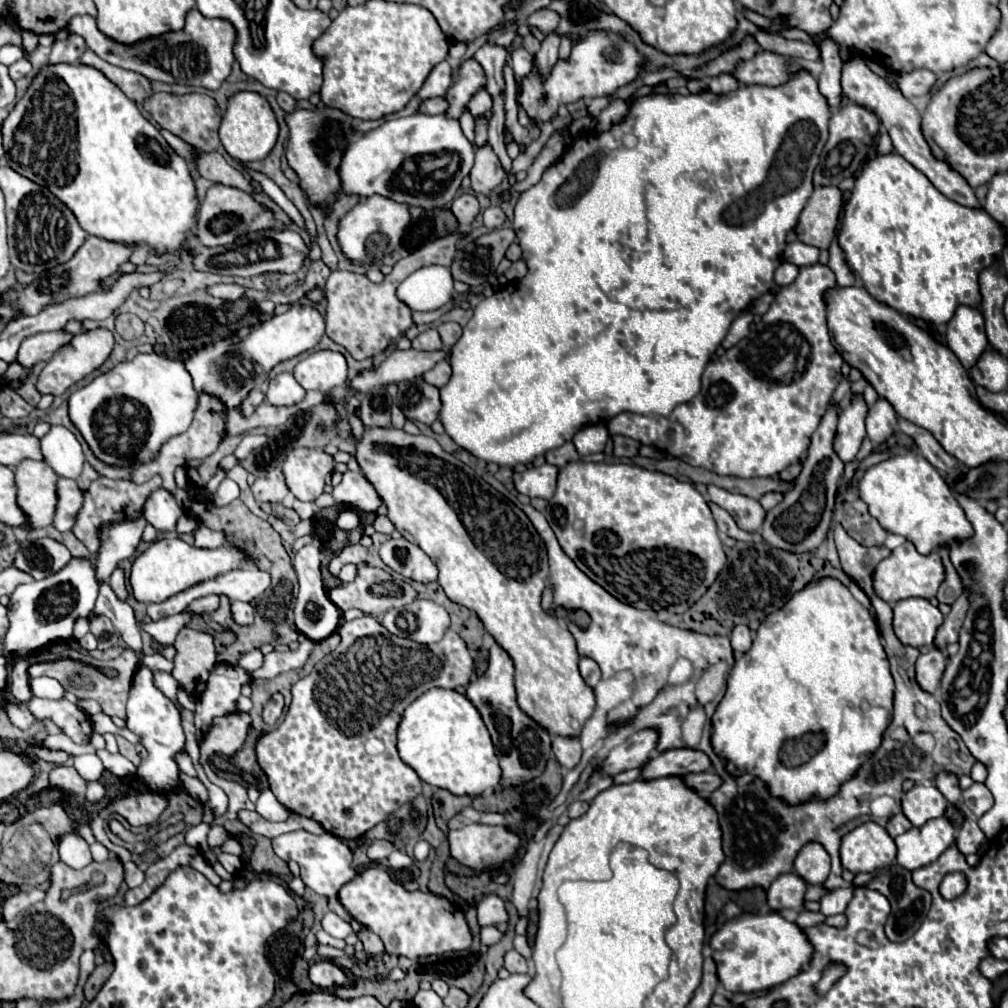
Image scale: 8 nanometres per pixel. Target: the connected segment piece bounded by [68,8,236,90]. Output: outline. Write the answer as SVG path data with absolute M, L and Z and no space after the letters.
M196 8L186 14L186 24L182 30L150 36L136 44L122 44L110 40L96 28L96 18L92 16L74 16L68 24L68 30L82 36L86 40L86 46L108 64L138 72L148 80L160 80L166 84L202 86L208 90L218 90L220 84L228 78L234 64L232 46L236 40L236 30L232 30L232 24L226 20L204 18Z

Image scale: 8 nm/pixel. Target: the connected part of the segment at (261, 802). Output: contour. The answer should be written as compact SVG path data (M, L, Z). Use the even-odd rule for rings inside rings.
M270 790L260 792L260 798L256 802L256 812L262 814L266 820L274 820L274 822L286 820L290 816L290 810L280 806L280 802L276 802L276 798Z

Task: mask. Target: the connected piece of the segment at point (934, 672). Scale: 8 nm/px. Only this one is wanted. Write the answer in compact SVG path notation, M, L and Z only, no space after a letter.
M932 646L924 650L916 660L916 680L928 692L934 692L940 684L940 678L946 668L946 656L940 648Z

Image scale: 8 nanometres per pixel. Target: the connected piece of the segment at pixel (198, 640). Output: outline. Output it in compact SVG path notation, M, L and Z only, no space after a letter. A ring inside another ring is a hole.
M182 628L176 636L174 646L178 654L174 658L174 668L170 674L186 694L198 698L202 694L202 682L216 666L212 636L192 628Z

